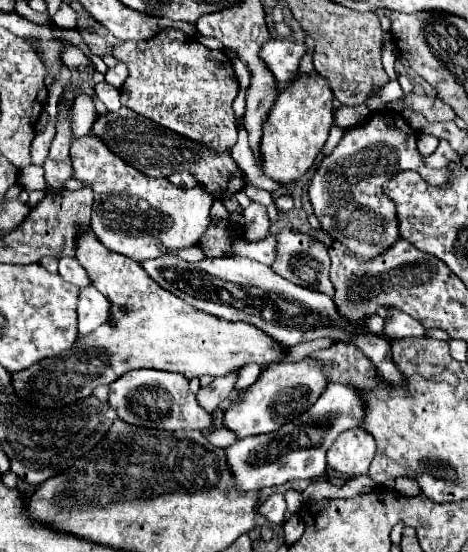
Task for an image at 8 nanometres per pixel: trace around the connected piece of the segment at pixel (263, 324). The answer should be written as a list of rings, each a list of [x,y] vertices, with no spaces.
[[[174,255],[148,259],[146,263],[142,263],[142,267],[160,287],[166,287],[166,291],[178,295],[192,307],[198,307],[226,321],[246,321],[250,325],[256,325],[286,347],[322,337],[362,347],[364,355],[372,361],[378,377],[382,377],[386,385],[406,385],[406,377],[402,375],[402,371],[398,371],[398,365],[390,357],[390,343],[384,337],[370,335],[362,329],[362,325],[354,325],[348,319],[342,319],[342,315],[338,315],[338,307],[334,307],[332,297],[310,291],[306,287],[298,287],[276,275],[272,267],[244,257],[218,257],[188,263]]]

